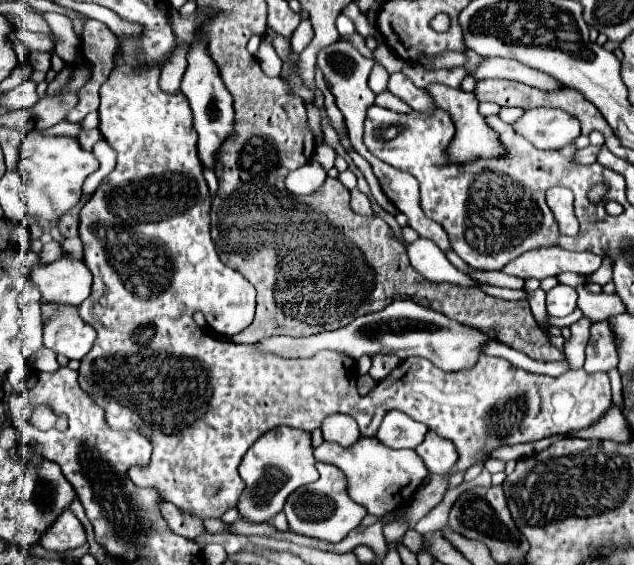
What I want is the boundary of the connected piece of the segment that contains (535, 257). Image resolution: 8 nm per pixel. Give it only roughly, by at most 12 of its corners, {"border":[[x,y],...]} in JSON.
{"border":[[540,246],[502,272],[544,280],[562,272],[590,276],[602,258],[562,246]]}

